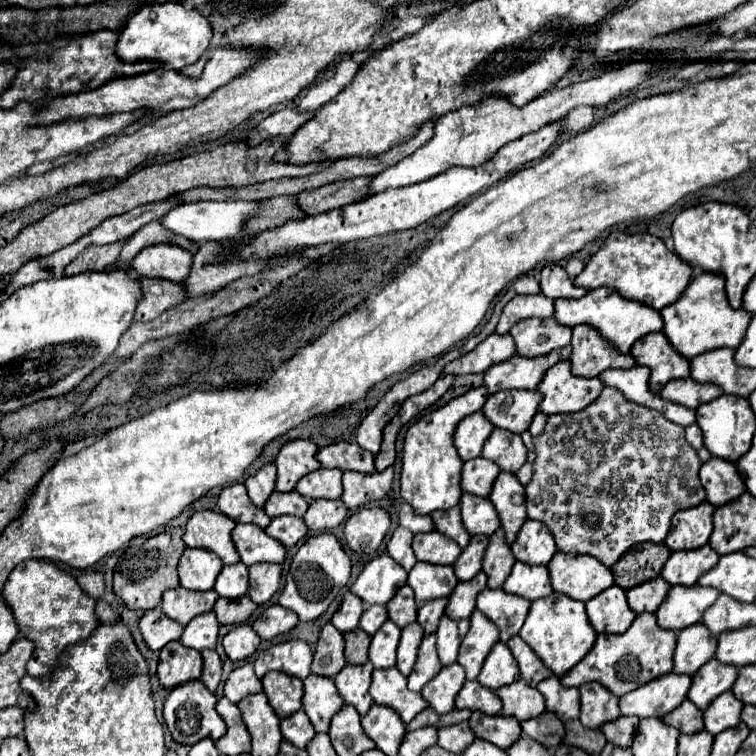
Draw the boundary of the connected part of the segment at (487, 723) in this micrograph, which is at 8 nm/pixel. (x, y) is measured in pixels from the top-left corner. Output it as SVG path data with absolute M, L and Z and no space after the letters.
M475 711L471 715L469 725L477 737L481 737L501 749L509 749L509 745L513 745L523 733L517 719L503 717L503 715L487 717L481 711Z

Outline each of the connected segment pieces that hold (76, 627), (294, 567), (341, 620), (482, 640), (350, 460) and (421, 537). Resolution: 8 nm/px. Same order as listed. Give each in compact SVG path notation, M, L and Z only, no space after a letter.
M29 559L15 567L3 587L1 597L11 609L19 631L35 643L33 657L27 663L27 673L31 677L43 677L51 673L63 649L87 639L99 625L95 615L95 599L91 599L69 573L47 561Z
M331 533L315 535L307 539L295 553L285 579L285 589L279 595L279 603L297 613L299 621L313 621L327 611L337 593L347 585L349 575L351 575L351 559L343 551L337 537Z
M347 591L347 593L343 595L343 603L341 603L341 607L337 609L337 613L333 615L331 623L333 623L341 633L347 633L347 631L359 627L361 615L363 615L363 601L357 599L353 593Z
M479 609L471 615L471 629L461 643L457 663L465 669L467 679L477 679L485 657L499 641L499 629Z
M339 441L333 445L323 447L317 453L317 459L327 469L341 469L341 471L359 471L359 473L375 473L373 461L375 457L361 449L357 443Z
M439 531L417 533L413 539L413 551L419 561L439 565L453 565L455 559L461 555L461 547Z

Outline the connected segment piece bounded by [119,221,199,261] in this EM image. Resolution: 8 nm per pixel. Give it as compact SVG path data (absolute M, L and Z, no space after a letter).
M151 221L149 225L145 225L143 229L139 229L133 237L127 239L127 243L121 249L119 261L131 261L141 249L149 247L149 245L157 245L157 243L171 243L171 245L181 245L187 251L197 251L199 245L193 245L189 239L185 237L177 237L175 233L169 233L169 229L165 229L159 221Z

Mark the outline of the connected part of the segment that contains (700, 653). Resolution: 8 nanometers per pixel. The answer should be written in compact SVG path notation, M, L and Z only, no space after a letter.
M691 625L689 629L681 631L677 637L675 649L675 673L693 675L701 665L713 659L717 647L717 637L703 625Z

